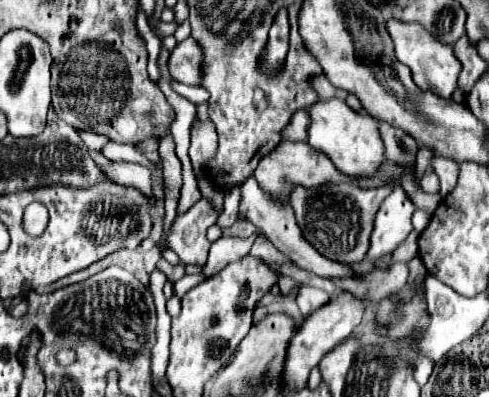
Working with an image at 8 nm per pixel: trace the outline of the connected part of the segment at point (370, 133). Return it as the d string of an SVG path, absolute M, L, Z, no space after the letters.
M329 99L317 101L309 107L309 139L307 143L317 151L323 151L335 167L349 177L369 177L377 171L383 161L383 141L379 137L379 121L371 115L355 113L345 101Z

